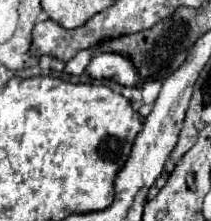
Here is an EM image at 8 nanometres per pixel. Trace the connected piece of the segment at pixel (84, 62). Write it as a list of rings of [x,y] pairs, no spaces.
[[[83,49],[83,51],[79,51],[71,61],[67,61],[67,65],[65,65],[65,73],[69,73],[69,75],[81,75],[81,73],[85,71],[85,67],[89,65],[91,57],[93,57],[93,51],[91,51],[91,49]]]

